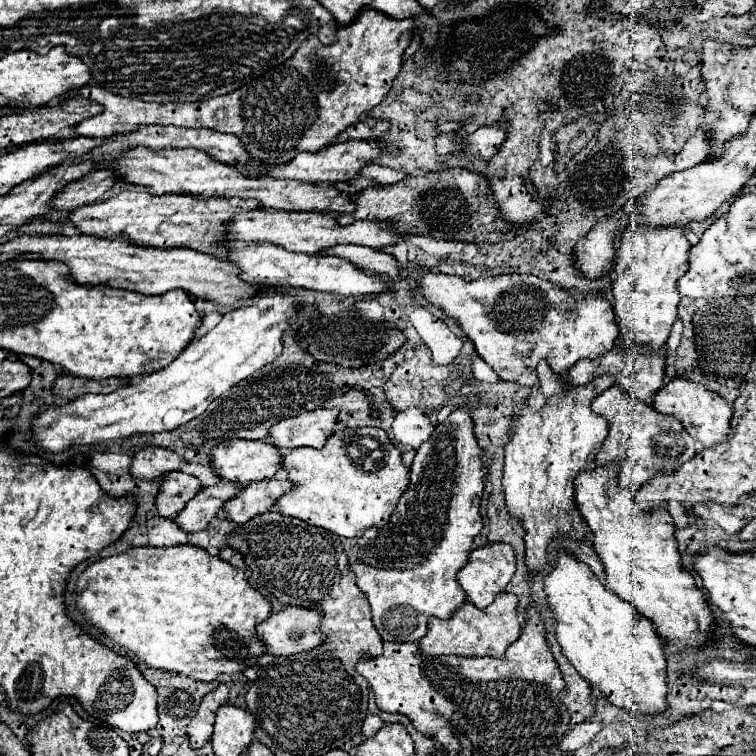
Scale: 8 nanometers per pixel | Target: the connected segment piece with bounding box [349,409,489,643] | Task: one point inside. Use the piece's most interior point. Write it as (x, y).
(408, 567)

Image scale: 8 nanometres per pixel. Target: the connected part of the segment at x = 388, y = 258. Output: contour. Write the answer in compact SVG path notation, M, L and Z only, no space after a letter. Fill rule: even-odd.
M337 245L333 249L323 251L325 255L339 255L343 259L353 261L359 269L363 269L365 273L375 273L381 277L389 277L395 279L401 273L401 267L397 263L397 259L389 253L381 253L369 247L359 247L359 245Z

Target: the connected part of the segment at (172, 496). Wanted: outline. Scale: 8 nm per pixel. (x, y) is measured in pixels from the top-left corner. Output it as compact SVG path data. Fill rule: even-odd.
M173 471L161 479L161 489L157 495L157 511L165 519L175 519L177 513L201 491L201 481L193 475Z

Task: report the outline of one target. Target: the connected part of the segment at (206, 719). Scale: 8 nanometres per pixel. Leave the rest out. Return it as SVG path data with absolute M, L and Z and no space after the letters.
M219 685L215 691L205 695L205 699L201 701L195 719L187 725L189 745L193 745L193 749L199 749L199 747L203 747L205 743L211 741L213 723L215 723L215 711L223 703L227 703L227 687L225 685Z

